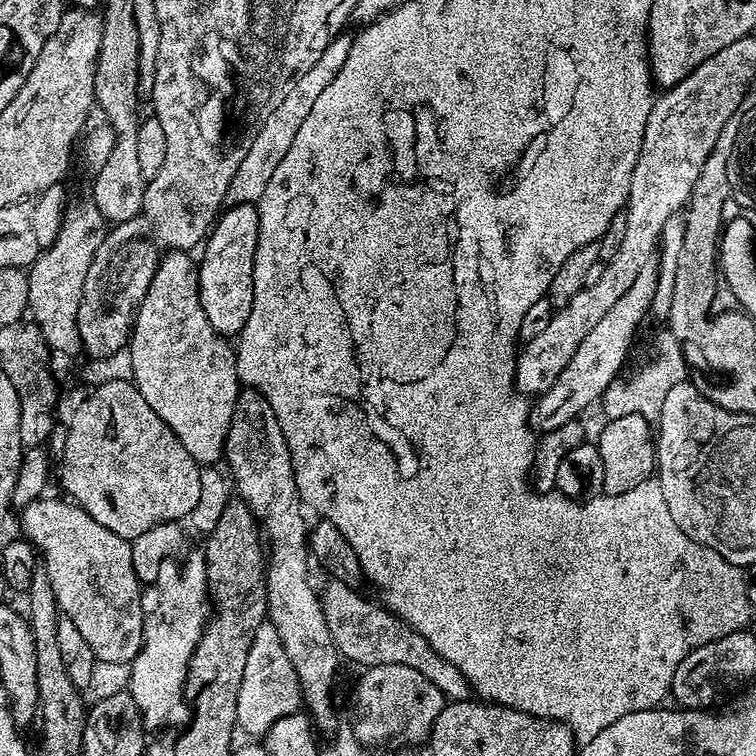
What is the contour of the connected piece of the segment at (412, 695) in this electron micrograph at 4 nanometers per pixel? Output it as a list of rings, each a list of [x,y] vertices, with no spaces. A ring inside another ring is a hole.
[[[407,665],[365,667],[352,696],[350,731],[361,744],[416,744],[427,741],[446,697],[442,690],[418,670]]]

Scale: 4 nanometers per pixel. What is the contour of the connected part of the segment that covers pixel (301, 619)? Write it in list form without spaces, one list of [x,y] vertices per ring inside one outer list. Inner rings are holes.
[[[245,387],[236,400],[233,418],[229,424],[223,449],[223,459],[228,460],[227,471],[230,473],[234,492],[245,506],[256,516],[263,539],[266,541],[266,598],[268,599],[267,623],[278,630],[278,638],[286,650],[286,656],[294,666],[300,683],[300,695],[303,707],[314,721],[317,729],[337,727],[336,712],[332,709],[332,687],[336,684],[336,667],[342,664],[337,653],[334,639],[327,629],[317,589],[312,589],[308,581],[308,562],[310,564],[309,537],[304,528],[304,512],[300,491],[296,488],[296,475],[292,469],[292,455],[288,453],[288,443],[282,426],[270,406],[270,402],[256,389]]]

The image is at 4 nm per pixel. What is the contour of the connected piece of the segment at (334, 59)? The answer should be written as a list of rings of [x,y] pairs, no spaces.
[[[333,35],[326,50],[322,50],[322,58],[318,58],[318,62],[314,62],[314,66],[310,66],[310,70],[306,70],[306,74],[302,74],[298,82],[294,82],[294,86],[290,86],[286,98],[282,98],[282,102],[278,102],[278,106],[270,110],[270,114],[262,122],[262,130],[258,130],[258,134],[250,142],[246,158],[242,158],[230,182],[228,192],[224,195],[225,205],[256,204],[262,198],[262,194],[268,192],[270,178],[274,170],[278,170],[278,165],[286,158],[286,154],[292,152],[294,137],[298,135],[302,122],[306,122],[308,115],[315,112],[318,98],[322,98],[325,90],[332,87],[335,80],[340,79],[342,66],[348,64],[348,55],[354,47],[354,40],[353,37],[344,35]]]

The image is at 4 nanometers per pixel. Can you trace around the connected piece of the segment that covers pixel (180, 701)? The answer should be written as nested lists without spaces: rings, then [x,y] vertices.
[[[196,554],[196,556],[190,557],[181,568],[174,563],[176,562],[163,563],[157,572],[155,583],[149,583],[147,587],[143,589],[140,601],[142,602],[142,610],[144,611],[144,641],[137,652],[137,656],[131,660],[130,669],[132,669],[132,673],[128,676],[129,684],[126,684],[126,689],[128,693],[133,696],[136,708],[139,715],[142,717],[142,723],[145,729],[148,730],[152,730],[152,728],[160,728],[159,730],[164,730],[169,726],[184,726],[189,723],[190,708],[189,705],[184,705],[184,683],[188,680],[188,668],[190,672],[190,665],[193,663],[192,655],[198,646],[198,642],[202,638],[204,627],[208,624],[210,615],[210,595],[208,592],[208,578],[206,576],[206,566],[204,565],[203,555]]]

